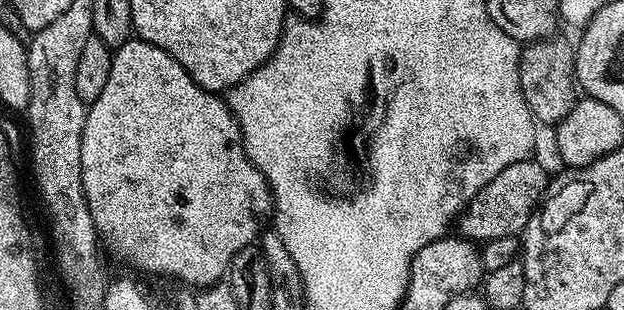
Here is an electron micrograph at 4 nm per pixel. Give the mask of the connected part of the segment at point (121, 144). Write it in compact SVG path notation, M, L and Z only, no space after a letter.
M145 43L134 44L122 45L114 53L112 75L104 86L104 91L93 101L92 107L86 110L86 134L80 143L80 167L82 182L86 188L88 211L98 229L99 238L105 244L107 241L124 260L131 261L142 272L139 274L154 273L146 275L153 275L158 279L177 279L187 287L219 284L229 274L230 264L235 255L259 240L258 221L264 220L265 217L267 220L273 214L274 197L270 193L270 185L262 172L248 159L242 142L242 129L238 126L229 104L219 94L201 89L190 78L188 71L184 71L184 67L180 67L180 63L172 59L172 55L168 55L168 51L158 50L154 45Z

